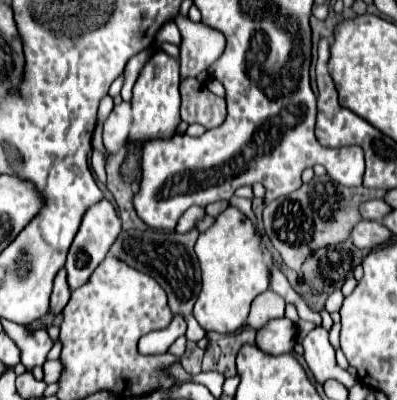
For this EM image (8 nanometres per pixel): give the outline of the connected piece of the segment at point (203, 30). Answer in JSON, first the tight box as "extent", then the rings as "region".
{"extent":[174,16,226,76],"region":[[[184,16],[174,20],[182,32],[180,44],[180,76],[196,76],[216,62],[226,46],[226,36],[216,28],[210,28],[202,22],[192,22]]]}

